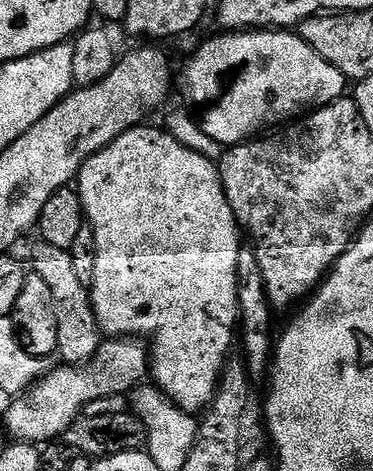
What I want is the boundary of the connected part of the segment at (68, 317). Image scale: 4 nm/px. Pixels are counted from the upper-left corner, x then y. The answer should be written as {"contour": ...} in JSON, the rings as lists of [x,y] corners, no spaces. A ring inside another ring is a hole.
{"contour":[[[41,241],[32,250],[31,269],[50,287],[54,295],[56,315],[58,316],[58,354],[65,363],[87,364],[91,362],[102,341],[102,331],[96,313],[92,307],[92,295],[89,287],[78,280],[78,271],[74,269],[74,260],[69,251],[54,248],[54,244]]]}

